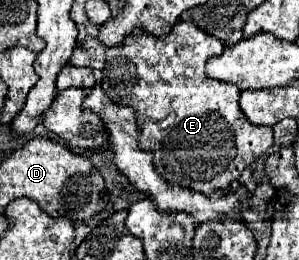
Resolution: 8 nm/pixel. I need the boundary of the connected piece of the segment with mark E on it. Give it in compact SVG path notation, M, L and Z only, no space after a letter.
M180 21L174 25L174 29L170 31L170 35L166 39L156 39L152 37L150 33L146 31L138 31L134 29L132 35L128 35L128 39L124 39L120 45L112 47L112 49L106 49L106 65L102 69L102 89L108 93L108 97L112 101L116 101L118 105L130 105L132 109L136 109L136 115L138 115L138 127L140 127L140 147L144 151L152 151L154 155L154 165L156 165L156 171L168 181L168 183L174 183L174 185L180 185L180 187L186 187L186 189L192 189L192 191L198 191L198 193L204 193L204 195L210 195L212 191L218 191L218 189L226 189L230 187L230 183L234 179L240 177L240 173L250 165L254 163L268 147L272 147L272 127L258 127L258 125L252 125L244 113L240 111L240 89L236 85L228 85L224 81L212 81L206 77L206 71L204 71L204 65L210 57L216 57L216 55L222 55L224 51L224 43L204 31L200 31L194 23L186 23L186 21Z

